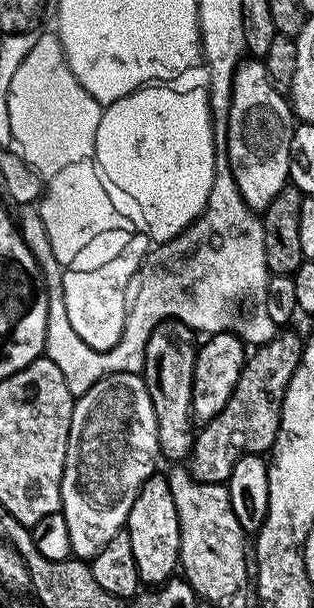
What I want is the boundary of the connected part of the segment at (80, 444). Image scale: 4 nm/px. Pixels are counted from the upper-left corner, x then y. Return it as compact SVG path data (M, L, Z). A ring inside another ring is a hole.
M120 372L119 374L104 375L98 382L92 384L75 401L72 412L72 428L68 432L68 452L66 453L66 463L64 464L64 476L62 477L62 508L60 513L68 524L68 540L70 541L70 553L79 560L89 560L116 536L116 532L123 529L126 524L126 517L132 512L132 504L140 492L140 488L149 479L155 477L154 465L160 462L160 451L158 449L158 429L156 428L156 412L152 408L152 396L148 396L148 384L141 373L129 374Z

